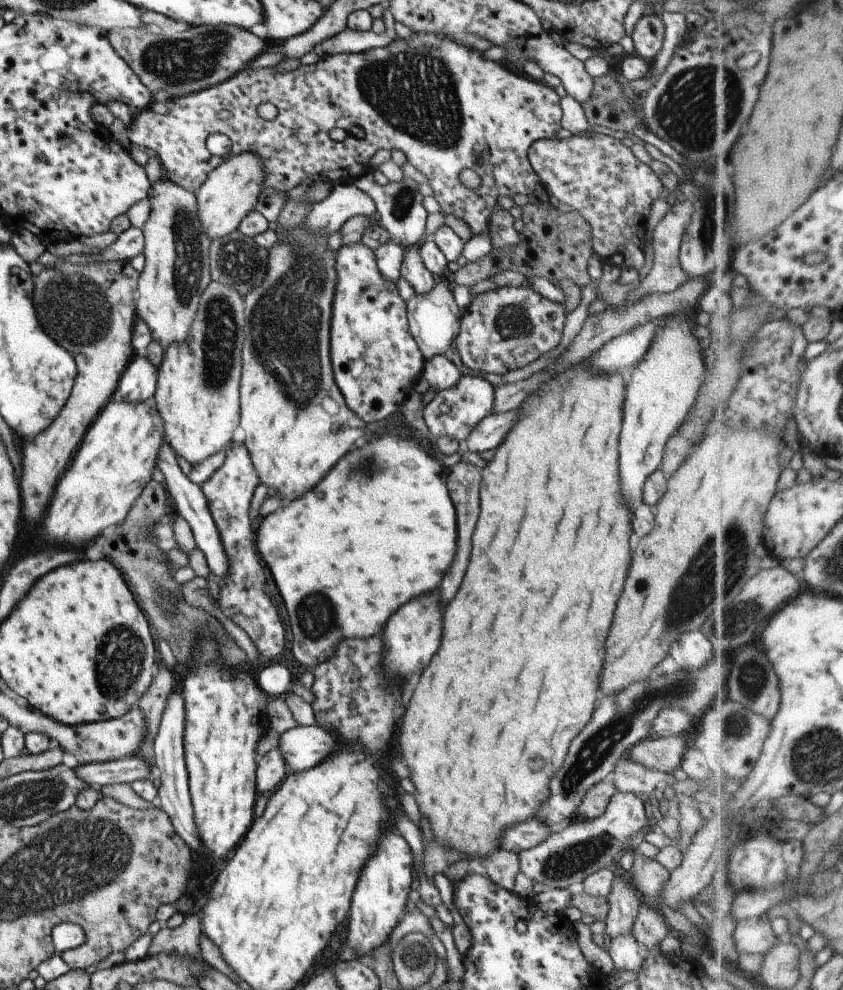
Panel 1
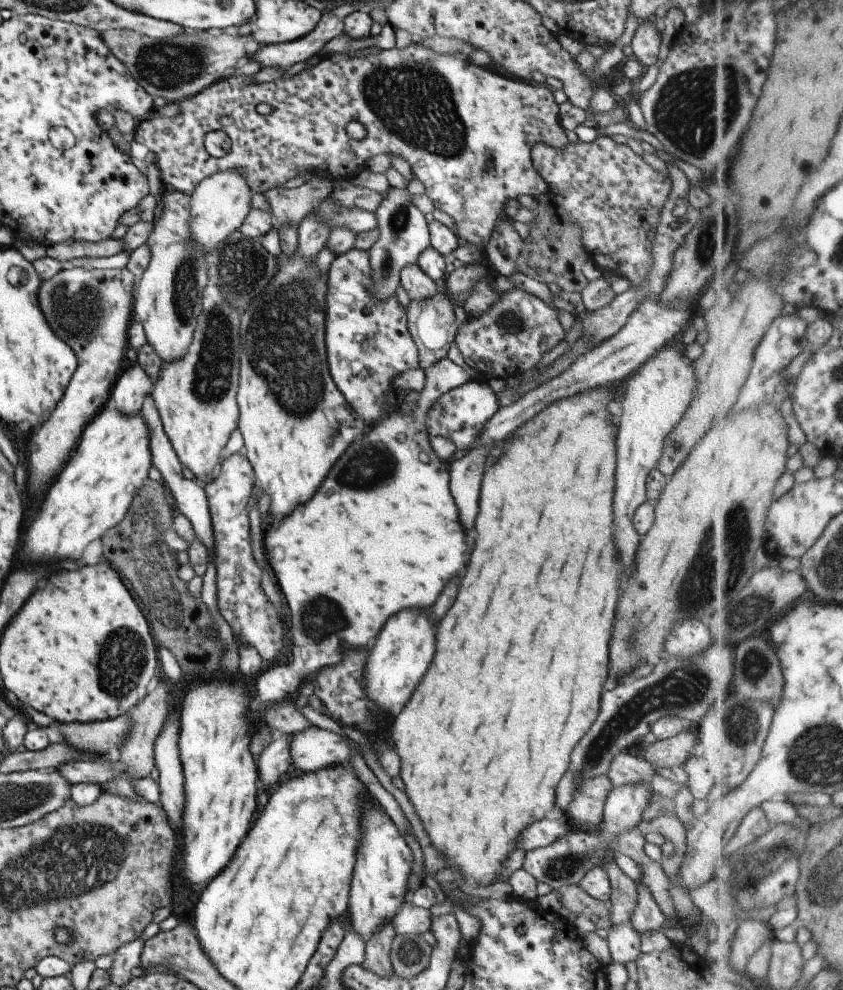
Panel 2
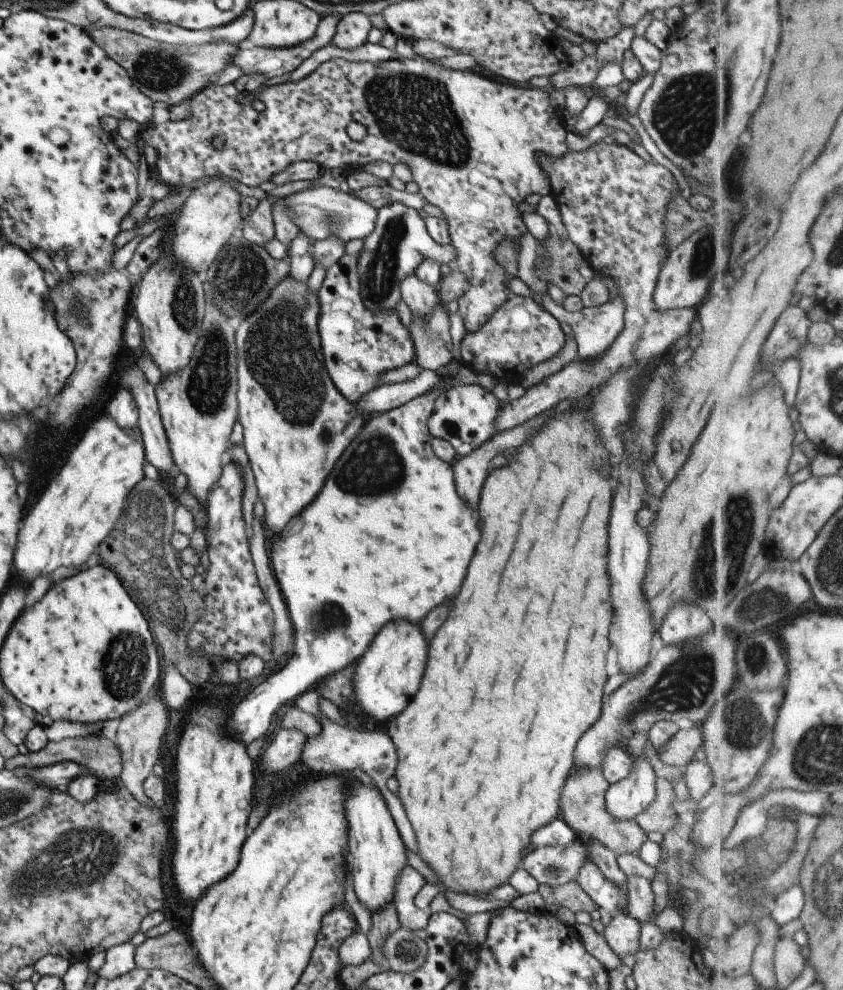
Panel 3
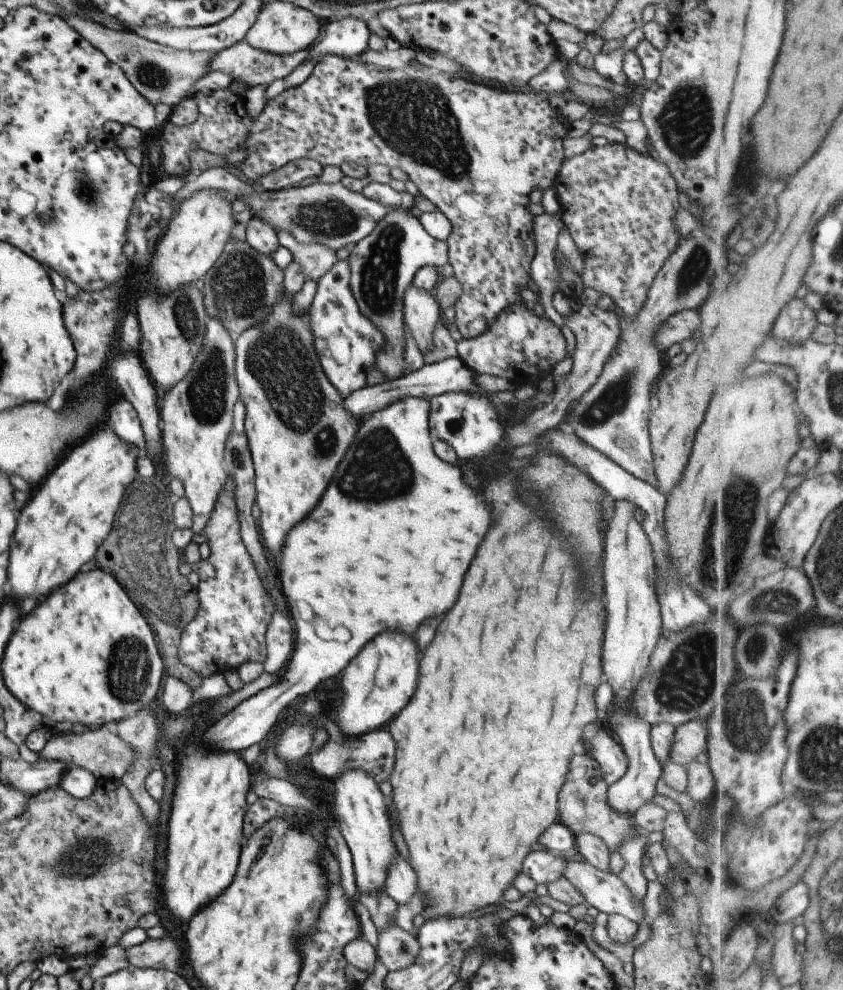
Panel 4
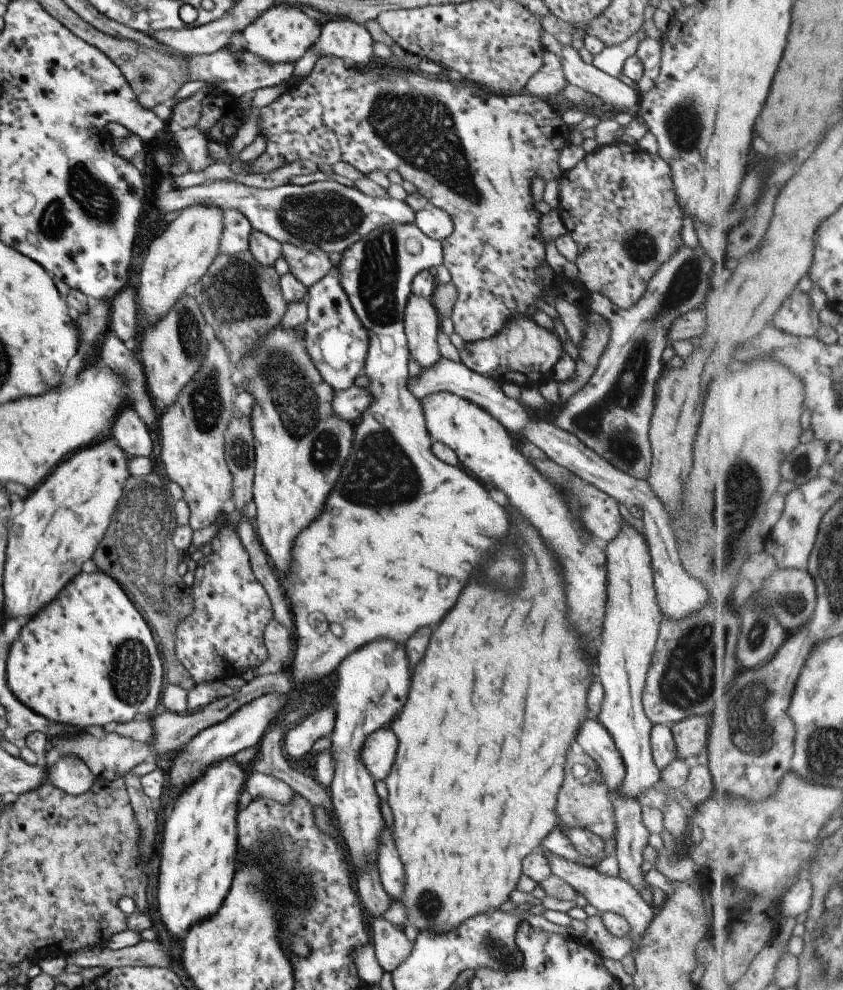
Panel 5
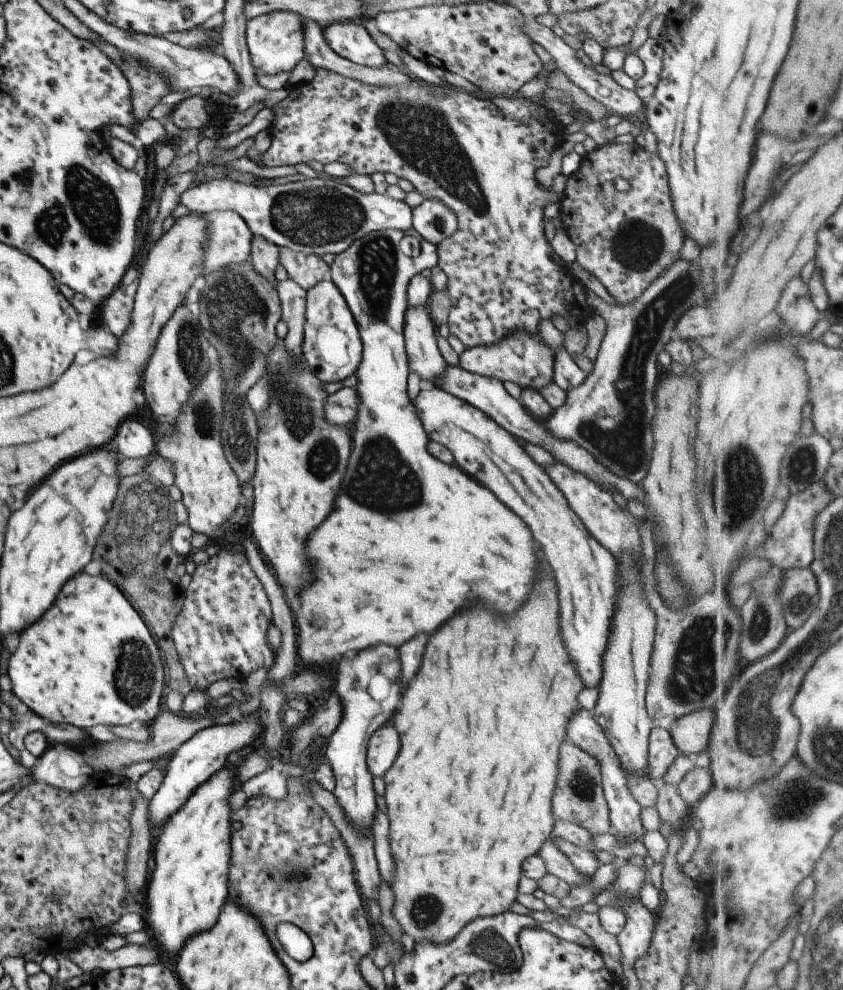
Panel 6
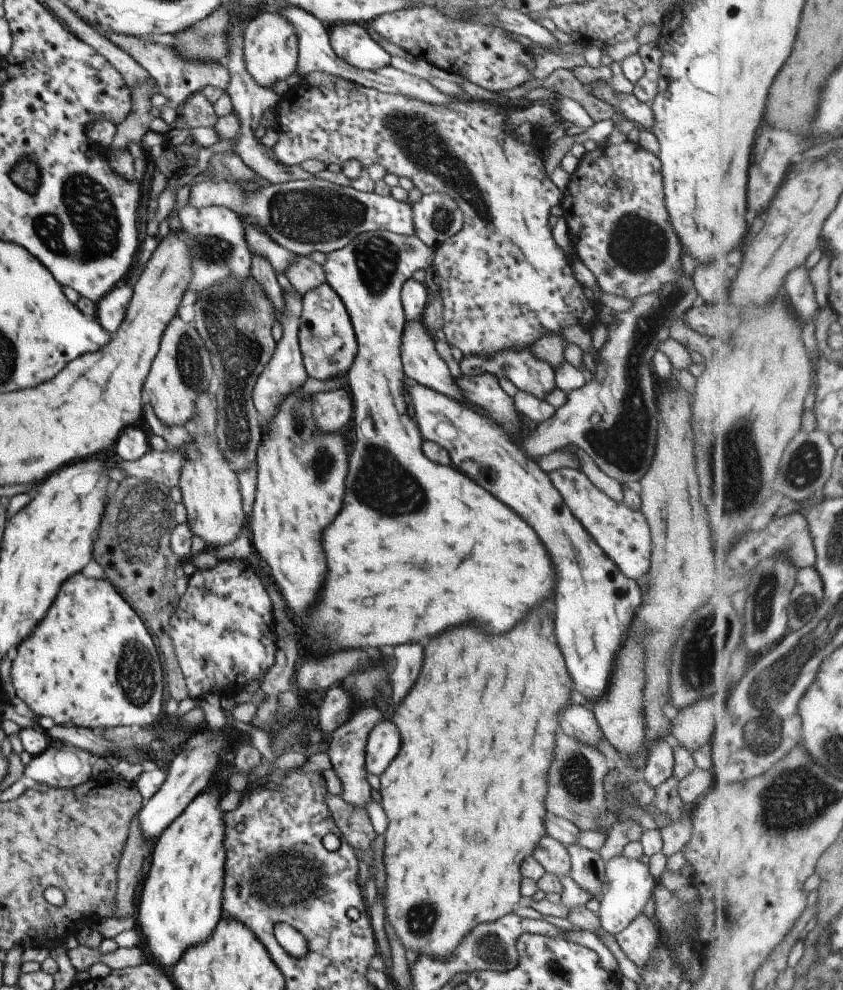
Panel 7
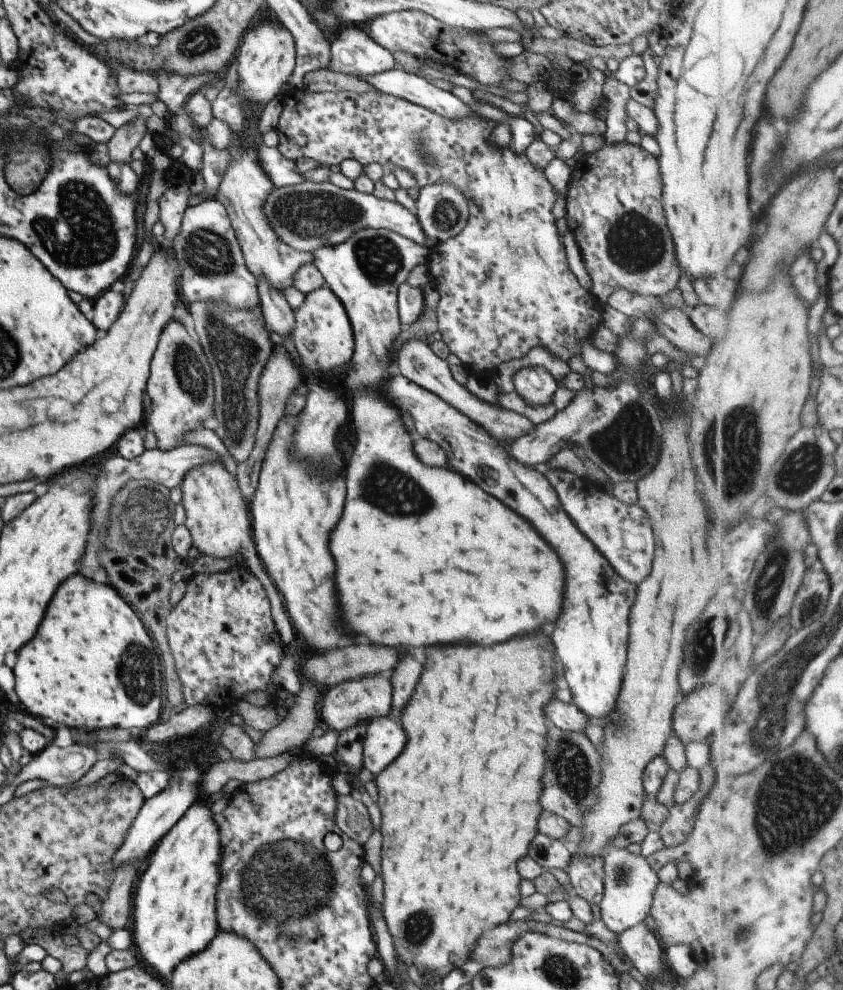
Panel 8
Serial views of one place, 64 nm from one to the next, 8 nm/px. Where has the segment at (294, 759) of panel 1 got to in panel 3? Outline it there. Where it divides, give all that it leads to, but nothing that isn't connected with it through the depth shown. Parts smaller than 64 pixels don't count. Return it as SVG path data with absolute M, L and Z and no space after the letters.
M308 688L294 699L294 706L299 710L309 713L310 715L313 714L313 716L315 715L317 718L321 719L321 734L319 734L319 736L315 735L313 738L306 738L301 747L300 758L301 762L303 762L303 766L305 766L307 770L311 770L311 772L321 772L321 774L333 774L333 772L335 772L335 774L343 774L345 770L351 770L351 768L357 768L357 766L359 766L361 770L365 770L365 772L375 780L375 785L384 798L401 840L410 851L417 852L414 833L400 801L388 791L385 786L387 778L393 774L393 770L395 770L395 766L397 766L397 756L395 756L395 748L393 748L391 740L389 740L383 732L361 730L361 732L357 734L357 730L353 730L353 728L341 728L341 726L333 724L331 720L319 716L317 704L319 696L315 688Z

